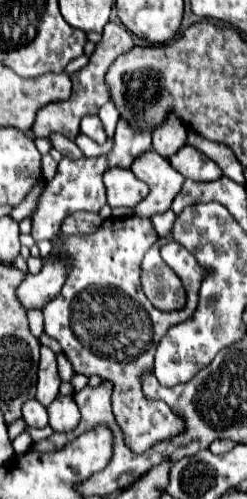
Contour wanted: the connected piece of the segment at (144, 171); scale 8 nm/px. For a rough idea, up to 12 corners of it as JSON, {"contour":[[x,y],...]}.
{"contour":[[156,151],[134,159],[130,171],[150,187],[132,211],[168,211],[184,183]]}

